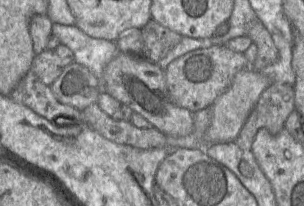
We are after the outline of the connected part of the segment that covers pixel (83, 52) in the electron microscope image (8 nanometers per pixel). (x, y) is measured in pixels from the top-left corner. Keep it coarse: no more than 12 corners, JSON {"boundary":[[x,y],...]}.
{"boundary":[[53,23],[52,34],[74,62],[100,82],[119,53],[114,41],[90,37],[76,25]]}

